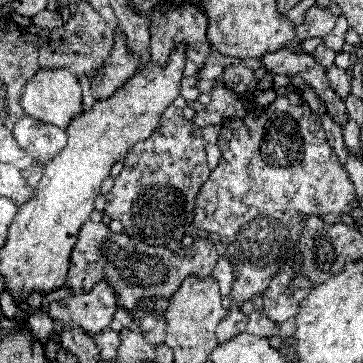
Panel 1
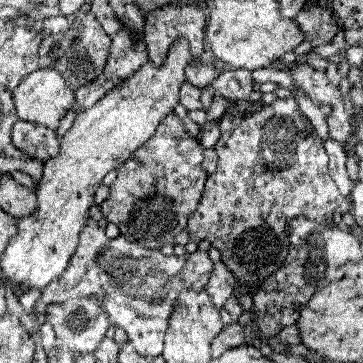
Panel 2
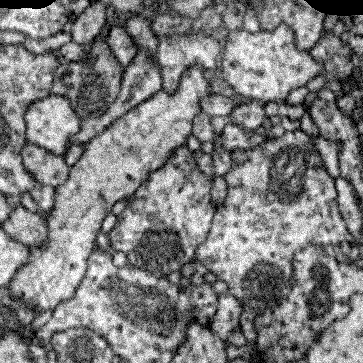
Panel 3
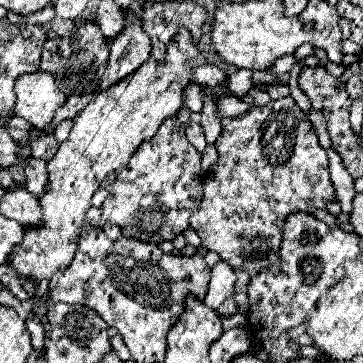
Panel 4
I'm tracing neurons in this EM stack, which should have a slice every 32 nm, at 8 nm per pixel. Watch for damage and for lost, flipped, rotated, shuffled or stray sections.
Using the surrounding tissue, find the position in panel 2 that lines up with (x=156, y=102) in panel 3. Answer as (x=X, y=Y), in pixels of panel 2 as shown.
(x=144, y=73)

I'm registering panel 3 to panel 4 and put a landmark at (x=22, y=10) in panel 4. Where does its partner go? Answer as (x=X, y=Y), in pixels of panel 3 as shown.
(x=36, y=36)

